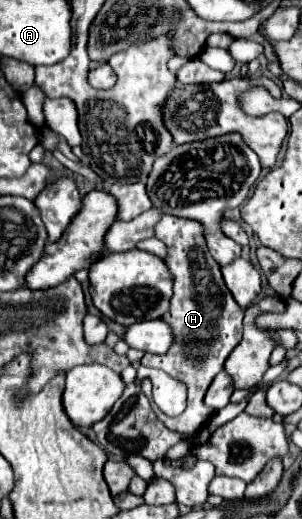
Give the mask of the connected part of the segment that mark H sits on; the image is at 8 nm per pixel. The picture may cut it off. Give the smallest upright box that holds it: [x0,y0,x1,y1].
[141,214,243,434]

